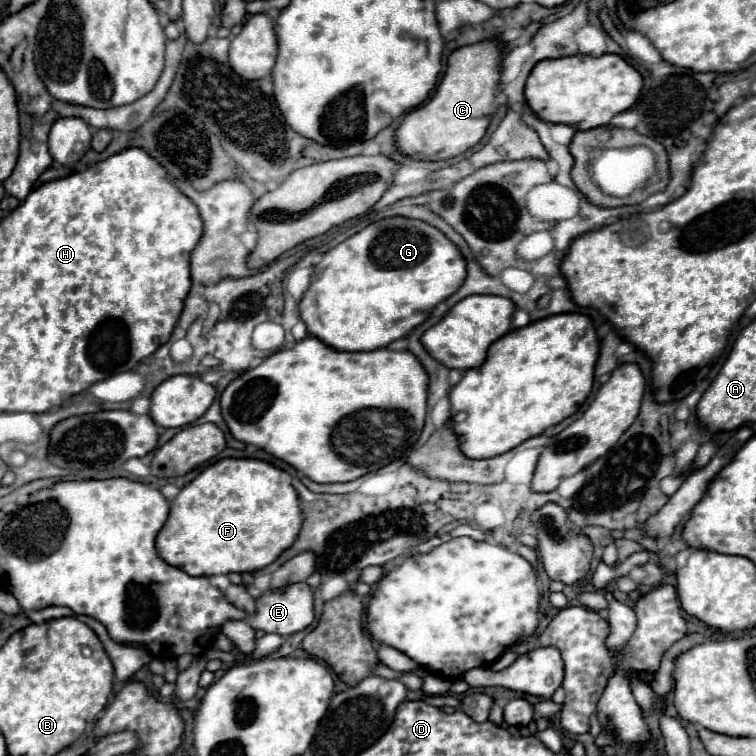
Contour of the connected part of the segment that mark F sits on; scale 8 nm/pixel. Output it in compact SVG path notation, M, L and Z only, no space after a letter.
M224 458L204 468L186 484L170 504L170 516L156 536L158 554L190 576L214 576L230 572L256 572L272 564L290 544L294 544L302 526L298 492L288 472L252 458Z

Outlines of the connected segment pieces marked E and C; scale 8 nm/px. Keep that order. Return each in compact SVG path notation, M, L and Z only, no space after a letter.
M298 582L286 588L286 592L264 592L256 600L256 614L252 616L252 628L268 634L290 636L304 630L314 622L312 590L306 582Z
M496 40L478 42L454 50L448 58L448 66L436 94L428 104L408 112L394 132L394 146L414 160L448 160L454 158L486 134L490 118L494 114L494 92L500 76L500 48Z

